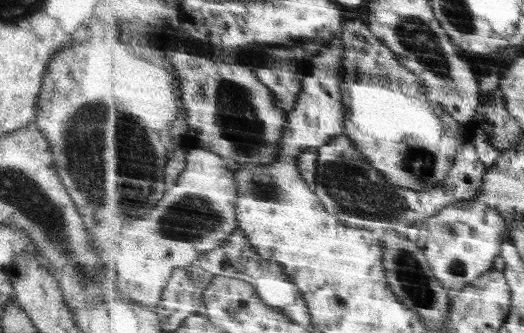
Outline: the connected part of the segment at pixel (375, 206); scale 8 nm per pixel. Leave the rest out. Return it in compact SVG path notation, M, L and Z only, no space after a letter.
M346 134L334 137L324 146L304 150L300 156L300 171L323 199L328 211L336 214L344 224L381 232L396 229L407 235L410 226L438 215L442 209L451 205L470 202L480 194L484 187L486 171L490 167L478 157L476 151L476 146L470 138L464 150L458 154L455 166L448 173L447 181L436 191L418 191L396 186L386 177L382 179L382 173L376 173L376 167L370 160L360 163L360 155L364 155L364 152L361 152L355 140Z

